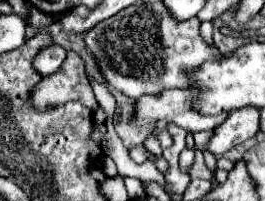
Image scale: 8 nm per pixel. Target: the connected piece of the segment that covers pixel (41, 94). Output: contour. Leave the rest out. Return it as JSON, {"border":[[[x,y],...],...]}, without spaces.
{"border":[[[70,50],[62,68],[42,78],[34,86],[34,90],[30,92],[30,106],[34,106],[38,112],[46,112],[46,110],[54,110],[56,106],[72,100],[82,102],[91,110],[99,107],[92,86],[86,78],[82,58]]]}

